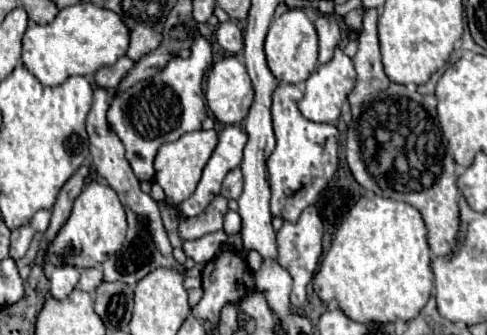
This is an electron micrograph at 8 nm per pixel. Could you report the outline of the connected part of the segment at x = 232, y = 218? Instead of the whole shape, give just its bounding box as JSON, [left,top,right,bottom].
[224,211,242,235]

